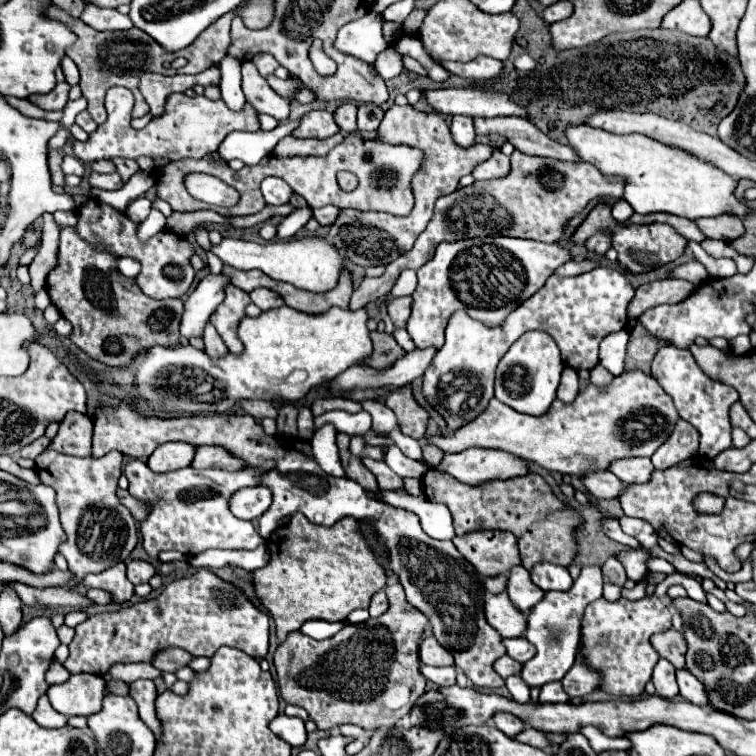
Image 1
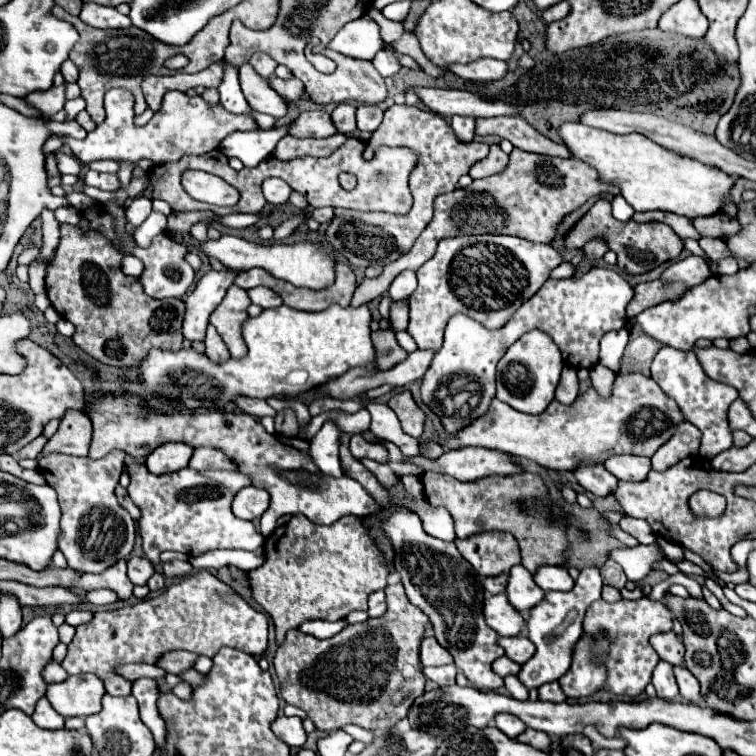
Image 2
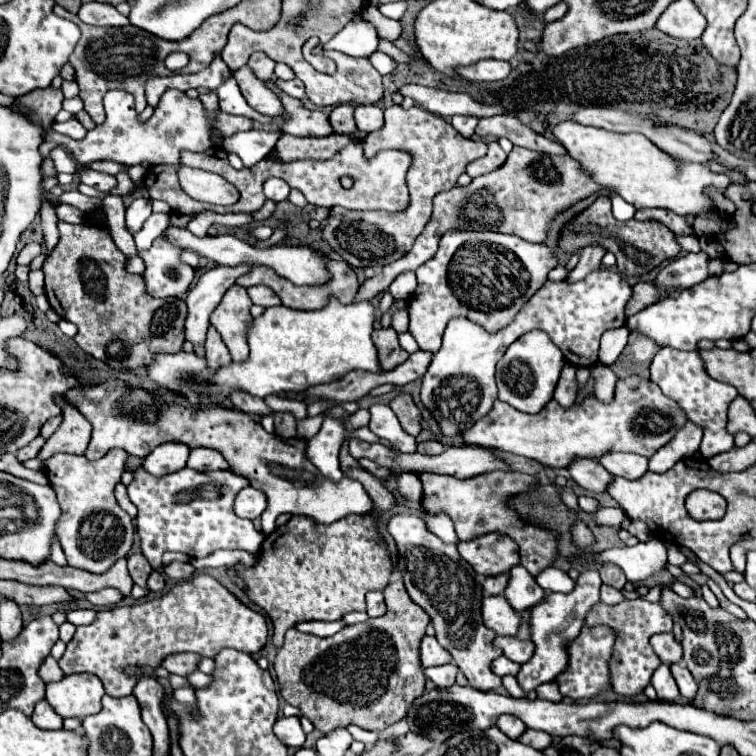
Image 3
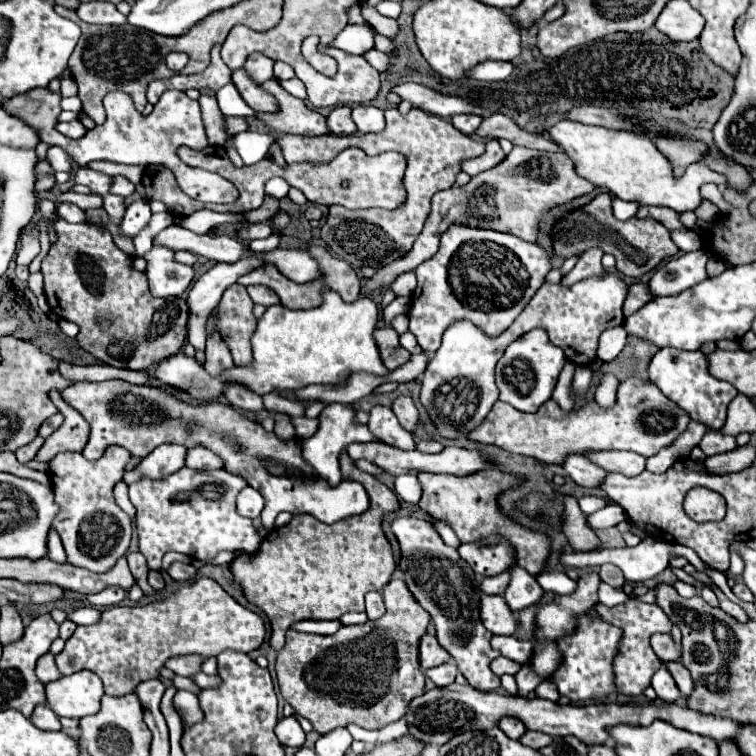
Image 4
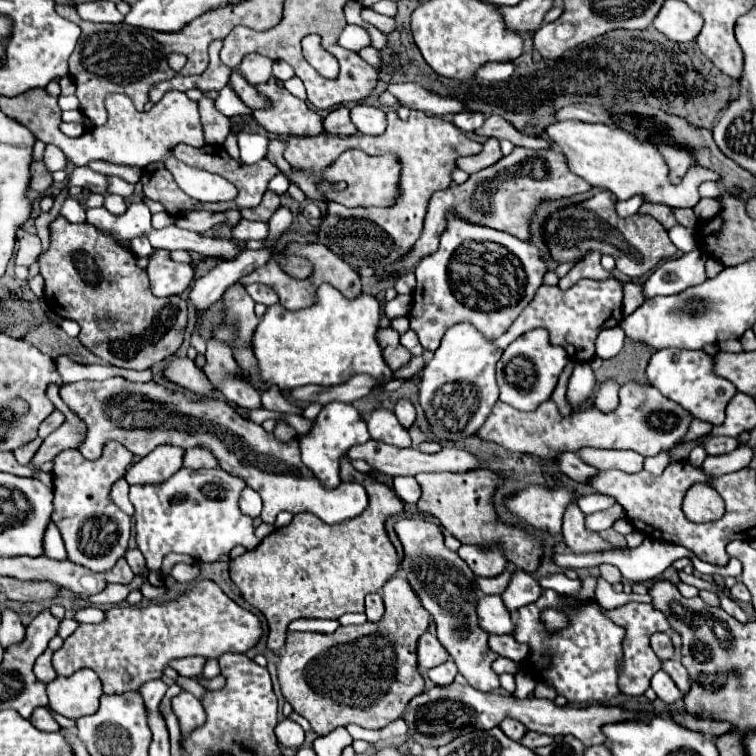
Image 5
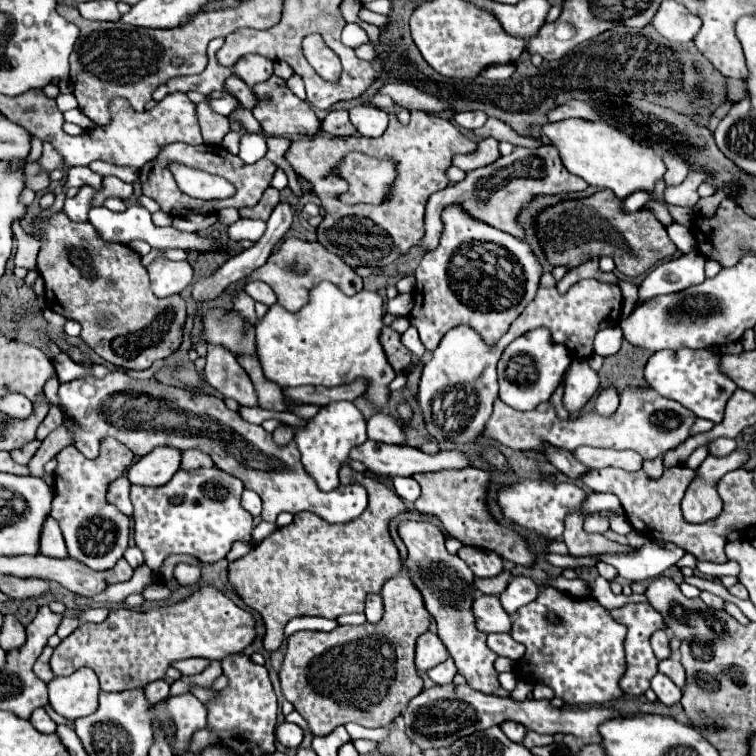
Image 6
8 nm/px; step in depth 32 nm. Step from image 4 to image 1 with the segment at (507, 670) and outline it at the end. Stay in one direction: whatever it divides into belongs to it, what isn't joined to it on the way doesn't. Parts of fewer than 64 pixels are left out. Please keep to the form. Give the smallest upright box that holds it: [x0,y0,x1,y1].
[494,656,522,678]

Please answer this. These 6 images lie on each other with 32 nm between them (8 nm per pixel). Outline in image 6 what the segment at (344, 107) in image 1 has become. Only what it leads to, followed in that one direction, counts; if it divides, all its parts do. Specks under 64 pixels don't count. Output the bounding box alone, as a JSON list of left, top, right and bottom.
[322,110,358,136]

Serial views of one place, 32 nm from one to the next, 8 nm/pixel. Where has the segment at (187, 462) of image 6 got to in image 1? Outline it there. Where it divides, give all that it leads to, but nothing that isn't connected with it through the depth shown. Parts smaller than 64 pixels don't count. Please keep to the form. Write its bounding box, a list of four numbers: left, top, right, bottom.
[190,446,244,470]

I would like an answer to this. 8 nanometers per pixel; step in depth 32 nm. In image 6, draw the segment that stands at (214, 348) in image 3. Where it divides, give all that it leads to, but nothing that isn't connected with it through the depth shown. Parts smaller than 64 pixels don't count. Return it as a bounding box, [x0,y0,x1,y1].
[204,346,256,406]

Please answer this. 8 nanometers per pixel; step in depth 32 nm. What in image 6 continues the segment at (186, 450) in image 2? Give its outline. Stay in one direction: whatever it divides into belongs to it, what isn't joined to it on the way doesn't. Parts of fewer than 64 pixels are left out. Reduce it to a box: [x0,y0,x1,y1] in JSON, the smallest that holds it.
[128,448,180,486]

